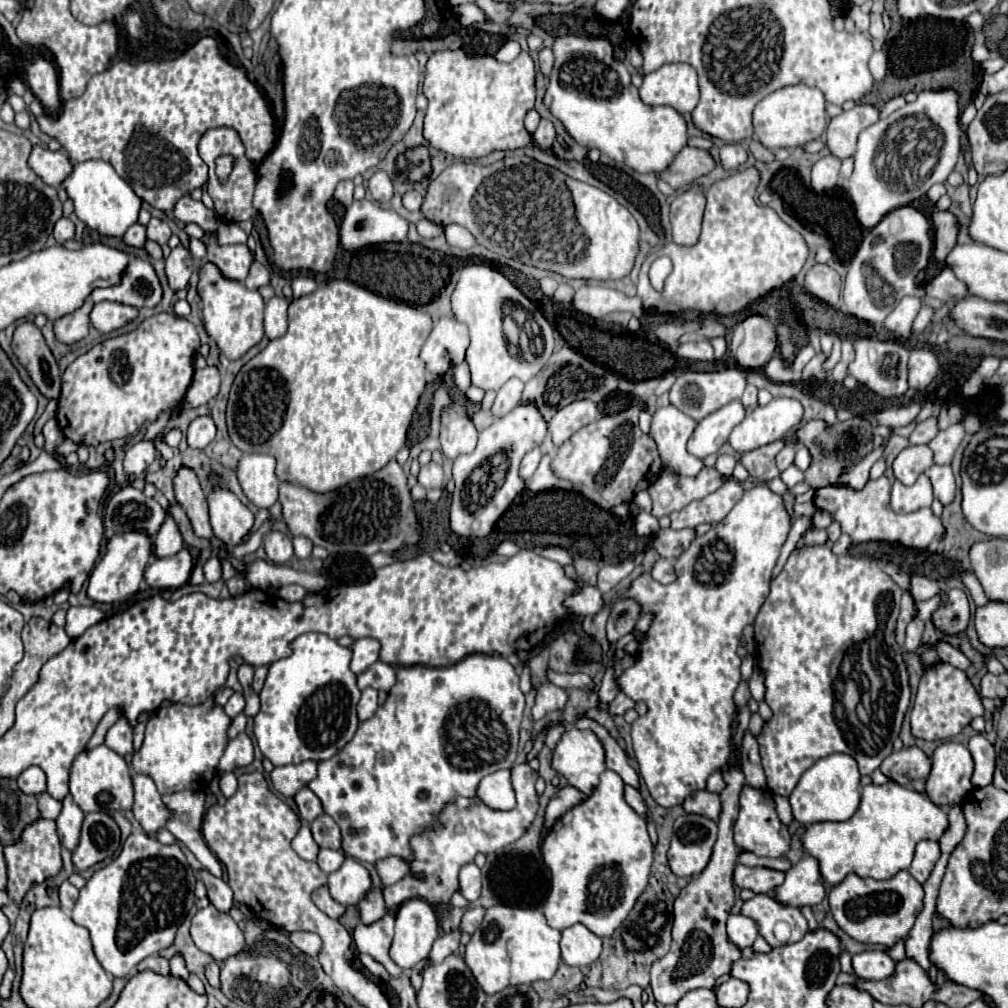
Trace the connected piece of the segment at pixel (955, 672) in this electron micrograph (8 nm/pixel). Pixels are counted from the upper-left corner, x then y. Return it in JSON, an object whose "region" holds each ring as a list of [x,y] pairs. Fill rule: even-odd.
{"region":[[[939,661],[931,667],[923,669],[919,687],[917,687],[917,697],[911,709],[911,731],[915,737],[925,739],[925,741],[943,741],[949,737],[955,737],[971,723],[973,717],[983,715],[983,705],[981,697],[971,685],[969,677],[965,671]]]}

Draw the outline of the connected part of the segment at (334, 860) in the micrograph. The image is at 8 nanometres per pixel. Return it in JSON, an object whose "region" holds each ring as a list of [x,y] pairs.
{"region":[[[321,849],[317,857],[317,865],[321,867],[323,873],[333,873],[337,871],[345,861],[343,851],[333,851],[333,849]]]}

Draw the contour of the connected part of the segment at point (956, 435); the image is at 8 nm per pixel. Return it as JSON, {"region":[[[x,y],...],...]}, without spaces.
{"region":[[[961,423],[951,425],[947,431],[939,431],[937,437],[927,443],[929,449],[933,451],[933,461],[937,465],[947,465],[957,449],[957,445],[961,443],[963,435],[965,435],[965,431],[963,431]]]}

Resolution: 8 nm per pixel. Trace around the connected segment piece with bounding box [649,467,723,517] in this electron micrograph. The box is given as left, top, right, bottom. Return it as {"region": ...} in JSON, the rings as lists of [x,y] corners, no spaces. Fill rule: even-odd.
{"region":[[[717,469],[699,471],[695,477],[675,475],[675,473],[661,473],[657,481],[651,483],[649,495],[653,499],[653,516],[663,517],[671,515],[673,511],[683,509],[695,499],[703,499],[723,487],[723,477]]]}

